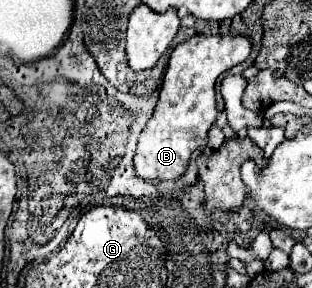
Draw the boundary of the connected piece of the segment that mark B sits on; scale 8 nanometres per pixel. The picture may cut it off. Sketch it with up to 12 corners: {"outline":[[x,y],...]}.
{"outline":[[241,35],[177,45],[135,173],[179,179],[215,123],[215,81],[249,57]]}

